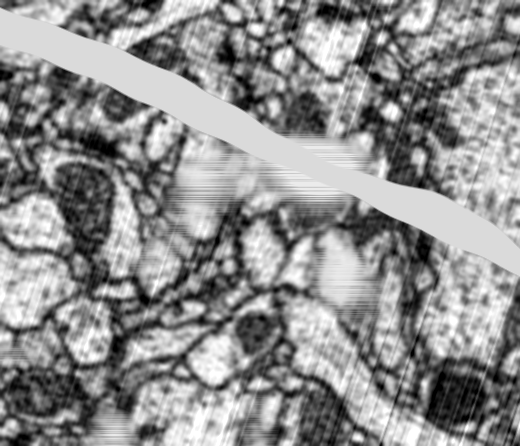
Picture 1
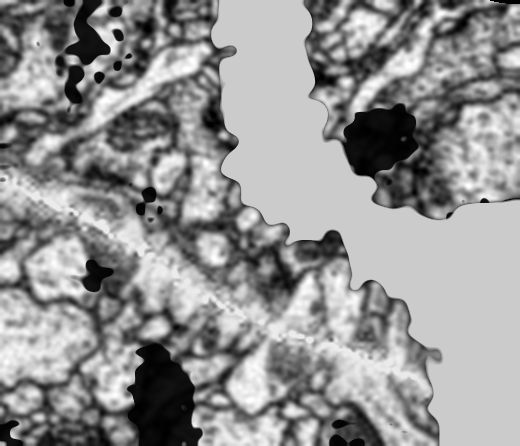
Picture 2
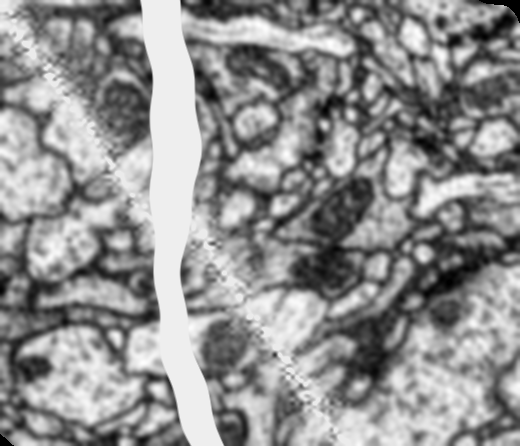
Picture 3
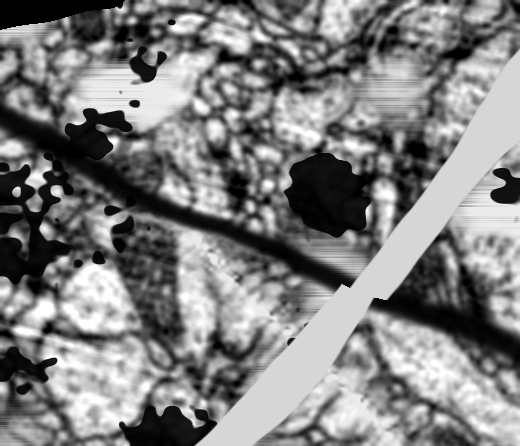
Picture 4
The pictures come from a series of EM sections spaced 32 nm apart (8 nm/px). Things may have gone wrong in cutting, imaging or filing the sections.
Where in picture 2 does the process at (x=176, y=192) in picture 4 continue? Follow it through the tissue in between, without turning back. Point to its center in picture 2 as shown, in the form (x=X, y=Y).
(x=170, y=167)

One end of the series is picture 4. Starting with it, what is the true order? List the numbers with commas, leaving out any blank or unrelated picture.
4, 1, 2, 3

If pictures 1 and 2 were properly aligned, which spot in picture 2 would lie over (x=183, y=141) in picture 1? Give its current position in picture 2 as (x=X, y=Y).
(x=188, y=171)

